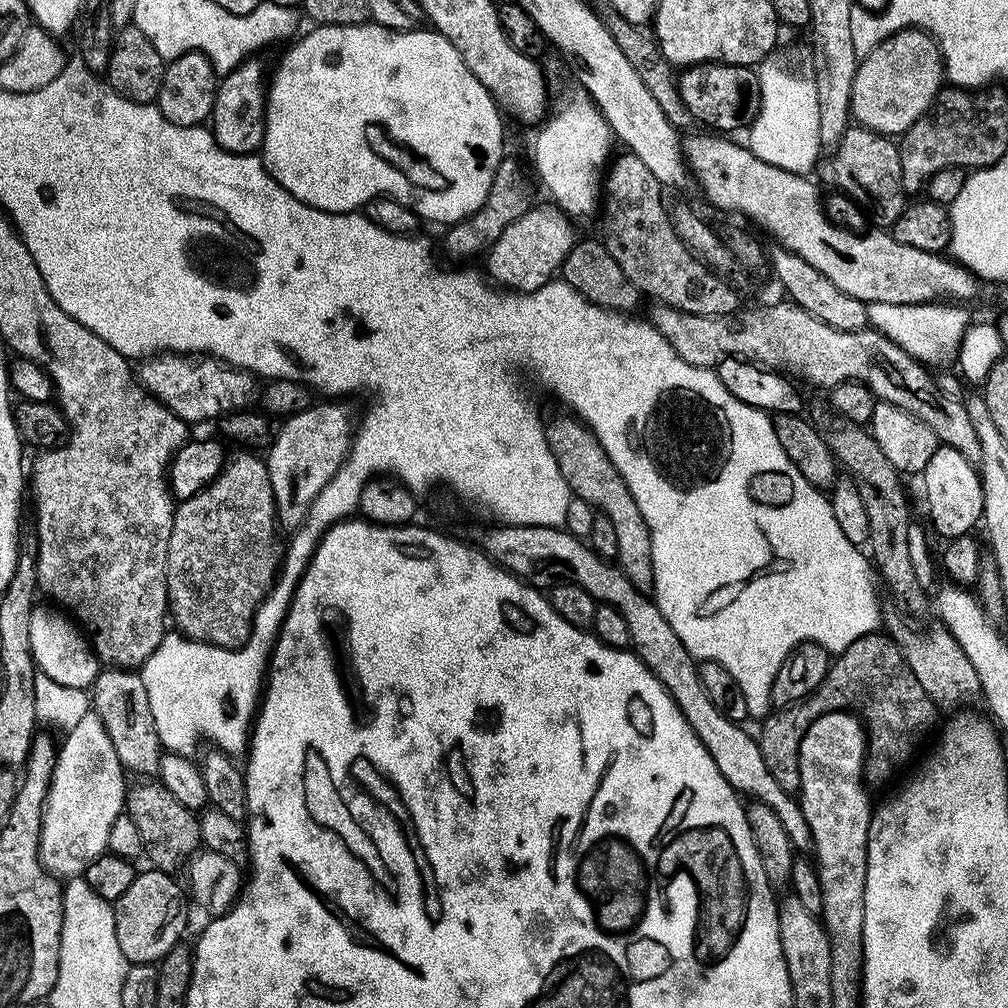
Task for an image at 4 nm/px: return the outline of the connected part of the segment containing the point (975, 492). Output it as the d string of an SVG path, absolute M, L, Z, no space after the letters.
M948 445L936 448L922 474L928 508L937 532L945 539L965 536L981 521L984 512L984 491L979 471L958 450Z

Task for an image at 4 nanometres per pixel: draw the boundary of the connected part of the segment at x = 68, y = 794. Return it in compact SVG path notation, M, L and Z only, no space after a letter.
M89 710L63 737L56 754L56 766L40 827L40 861L57 878L81 875L90 862L105 855L110 826L126 808L126 769L114 754L114 742L102 726L102 718Z

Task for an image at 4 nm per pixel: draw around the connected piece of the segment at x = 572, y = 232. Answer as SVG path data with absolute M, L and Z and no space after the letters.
M537 203L529 208L526 214L522 214L522 218L510 222L510 226L502 230L498 242L494 242L488 249L487 275L501 289L515 293L533 292L548 283L563 269L564 260L575 246L578 233L568 213L557 208L555 203L547 203Z

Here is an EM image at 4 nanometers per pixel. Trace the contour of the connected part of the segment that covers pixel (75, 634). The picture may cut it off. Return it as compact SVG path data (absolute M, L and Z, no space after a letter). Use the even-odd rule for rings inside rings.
M33 607L30 614L30 650L37 669L46 674L46 678L54 678L58 686L91 689L97 674L102 671L102 665L87 635L59 607L40 607Z

